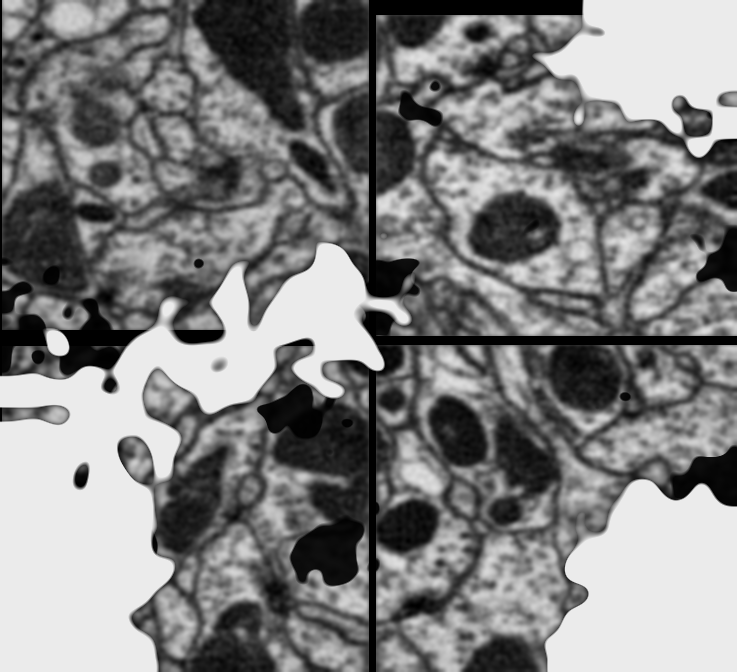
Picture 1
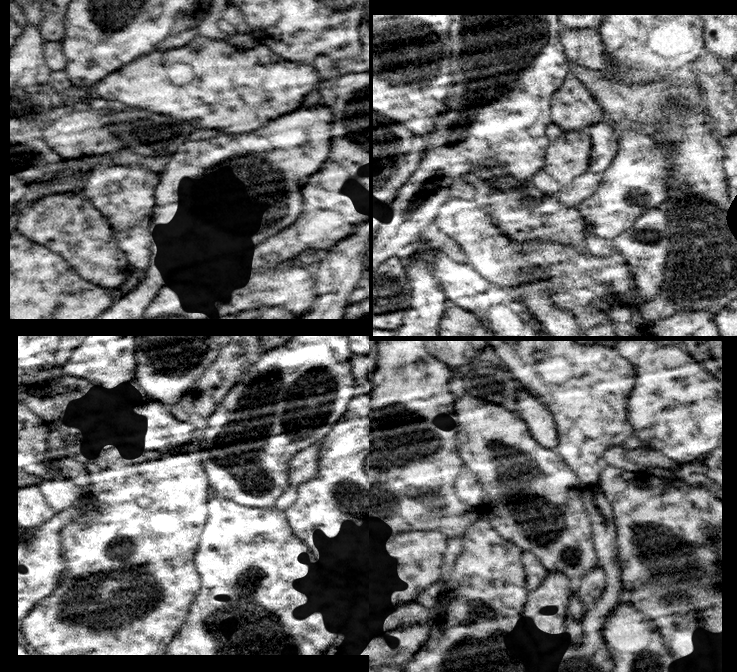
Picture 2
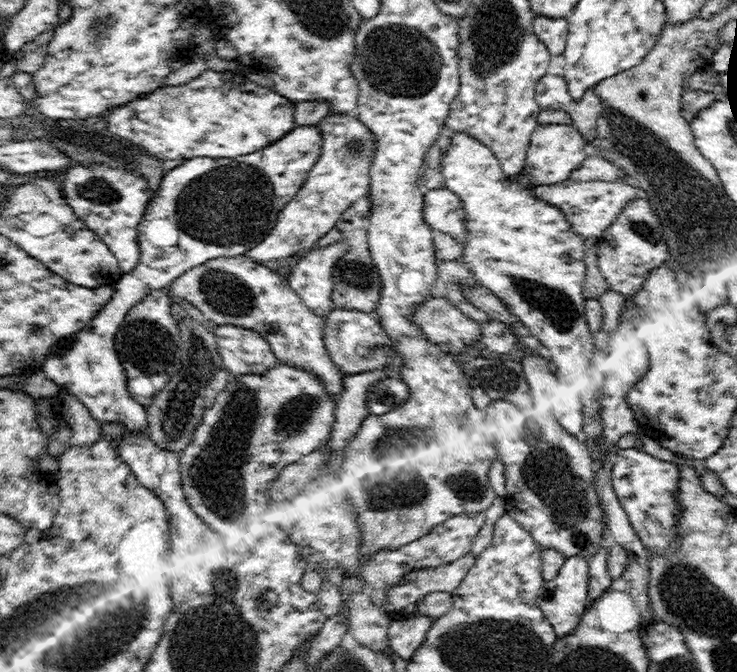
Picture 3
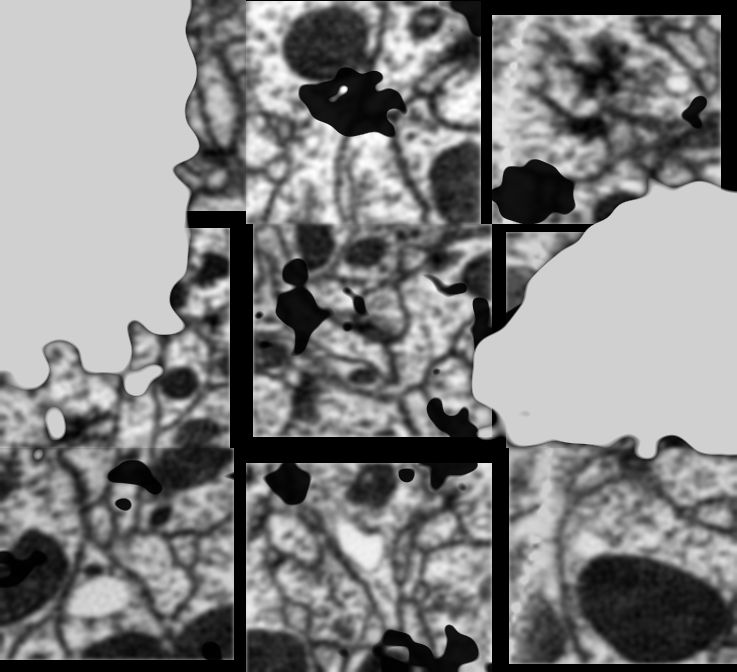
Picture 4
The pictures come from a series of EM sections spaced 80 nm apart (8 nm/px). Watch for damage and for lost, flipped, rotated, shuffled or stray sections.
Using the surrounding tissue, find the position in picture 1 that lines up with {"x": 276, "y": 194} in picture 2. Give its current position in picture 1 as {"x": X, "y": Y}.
{"x": 477, "y": 225}

